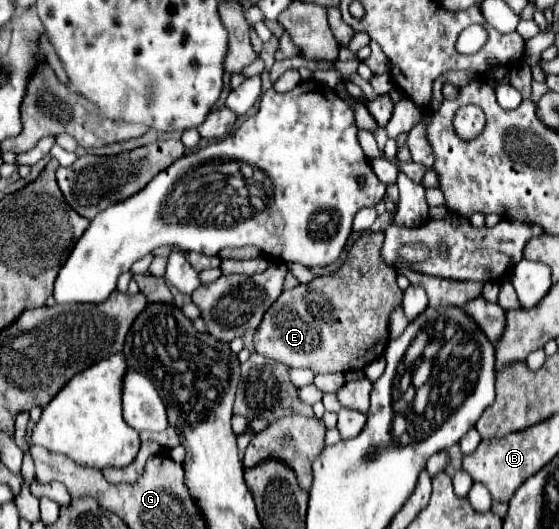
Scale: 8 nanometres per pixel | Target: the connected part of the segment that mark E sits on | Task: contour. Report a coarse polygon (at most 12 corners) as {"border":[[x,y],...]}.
{"border":[[382,232],[284,290],[254,352],[314,374],[384,356],[402,302]]}

